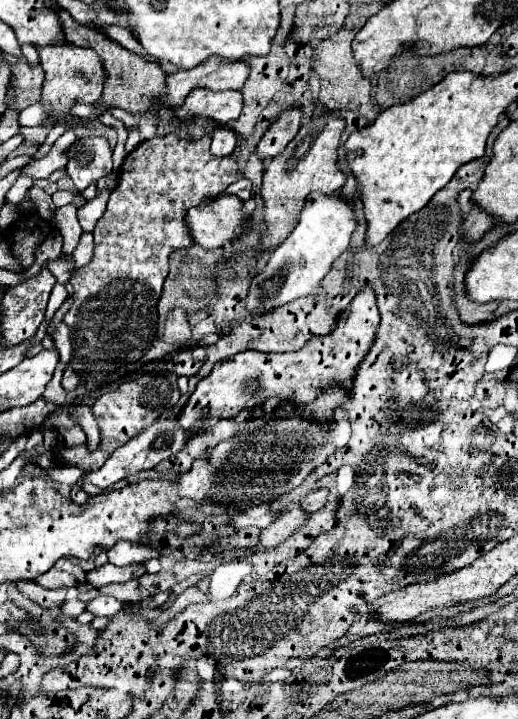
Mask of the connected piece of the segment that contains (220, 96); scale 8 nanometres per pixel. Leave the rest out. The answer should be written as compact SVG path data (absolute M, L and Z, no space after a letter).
M193 90L183 106L173 108L175 122L191 122L195 118L209 118L219 124L227 124L241 114L241 94L235 90L213 92L213 90Z

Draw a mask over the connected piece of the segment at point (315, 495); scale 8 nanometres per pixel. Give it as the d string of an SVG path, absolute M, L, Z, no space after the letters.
M313 490L313 492L309 492L305 496L305 500L301 502L301 506L307 512L317 512L317 510L321 510L327 504L327 498L329 498L329 490Z

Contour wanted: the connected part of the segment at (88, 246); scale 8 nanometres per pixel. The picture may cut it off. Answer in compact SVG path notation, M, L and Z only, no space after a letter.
M83 232L81 240L79 240L79 246L75 248L75 252L73 252L71 258L73 258L75 266L81 268L81 266L85 266L91 260L91 254L93 254L93 234Z

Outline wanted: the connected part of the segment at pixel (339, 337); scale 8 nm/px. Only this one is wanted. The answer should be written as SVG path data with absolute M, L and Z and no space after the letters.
M373 288L361 290L349 308L337 318L335 328L327 336L311 338L301 350L285 354L263 354L263 352L241 352L233 360L219 362L213 372L203 378L195 392L191 394L187 406L183 408L179 422L191 434L201 432L207 422L219 422L231 418L243 408L263 404L267 398L281 398L283 402L291 400L295 404L311 404L317 398L317 390L323 386L339 384L347 386L375 342L375 332L379 326L379 310L375 304Z

